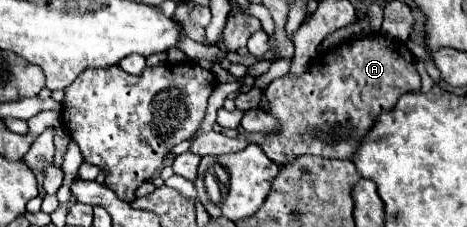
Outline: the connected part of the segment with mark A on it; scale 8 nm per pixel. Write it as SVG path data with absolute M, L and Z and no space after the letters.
M383 34L353 38L321 52L303 74L281 76L267 86L269 114L279 122L277 132L241 132L229 138L209 130L193 140L191 152L199 156L219 156L239 152L249 144L259 144L279 166L303 154L351 160L381 112L389 112L403 92L419 88L421 78L413 64L413 54L403 42L389 40Z

